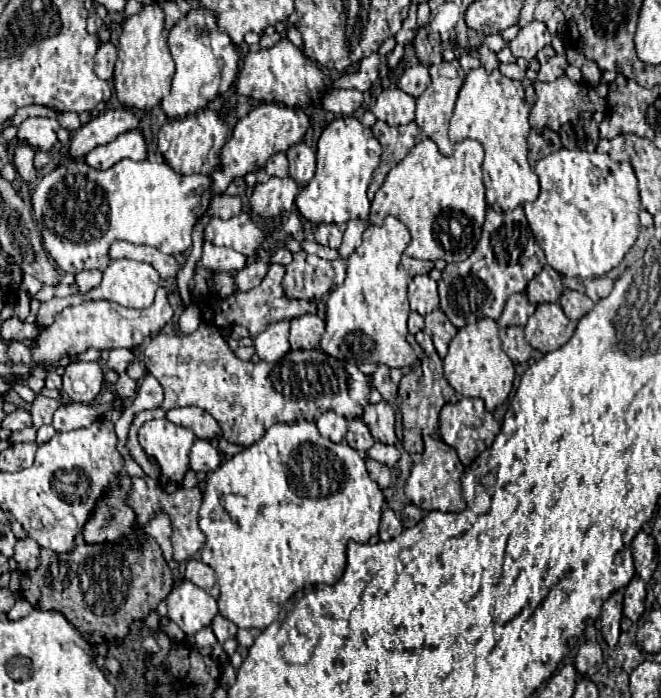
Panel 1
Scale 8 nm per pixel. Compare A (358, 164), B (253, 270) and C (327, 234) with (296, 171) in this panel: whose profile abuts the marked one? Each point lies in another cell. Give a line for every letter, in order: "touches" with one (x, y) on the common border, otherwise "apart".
A: touches (314, 170)
B: apart
C: apart

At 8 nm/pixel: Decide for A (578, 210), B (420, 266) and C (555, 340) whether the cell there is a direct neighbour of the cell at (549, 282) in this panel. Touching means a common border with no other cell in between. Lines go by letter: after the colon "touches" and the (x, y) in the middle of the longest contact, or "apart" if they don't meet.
A: touches (554, 269)
B: apart
C: touches (547, 302)

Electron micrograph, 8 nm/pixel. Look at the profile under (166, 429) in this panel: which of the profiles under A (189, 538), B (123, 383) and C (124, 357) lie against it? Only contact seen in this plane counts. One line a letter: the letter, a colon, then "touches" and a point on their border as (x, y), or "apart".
A: touches (166, 488)
B: apart
C: apart

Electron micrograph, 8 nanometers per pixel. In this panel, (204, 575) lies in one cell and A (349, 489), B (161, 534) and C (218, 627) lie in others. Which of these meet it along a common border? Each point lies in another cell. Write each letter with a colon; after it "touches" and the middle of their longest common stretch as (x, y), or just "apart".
A: touches (210, 567)
B: apart
C: apart

